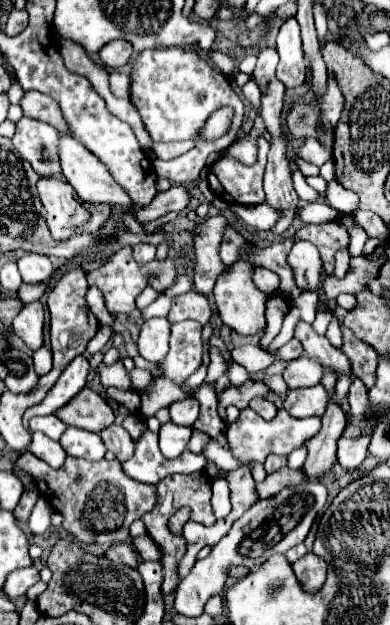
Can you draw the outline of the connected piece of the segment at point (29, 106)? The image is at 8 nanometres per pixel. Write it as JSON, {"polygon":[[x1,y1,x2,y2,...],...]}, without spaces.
{"polygon":[[27,91,21,99,21,109,23,109,25,117,45,121,45,123,57,127,57,131,61,135,71,135,69,125,65,123,65,117,61,115,61,109,57,107,57,101,53,101,49,95,43,95,37,91]]}

